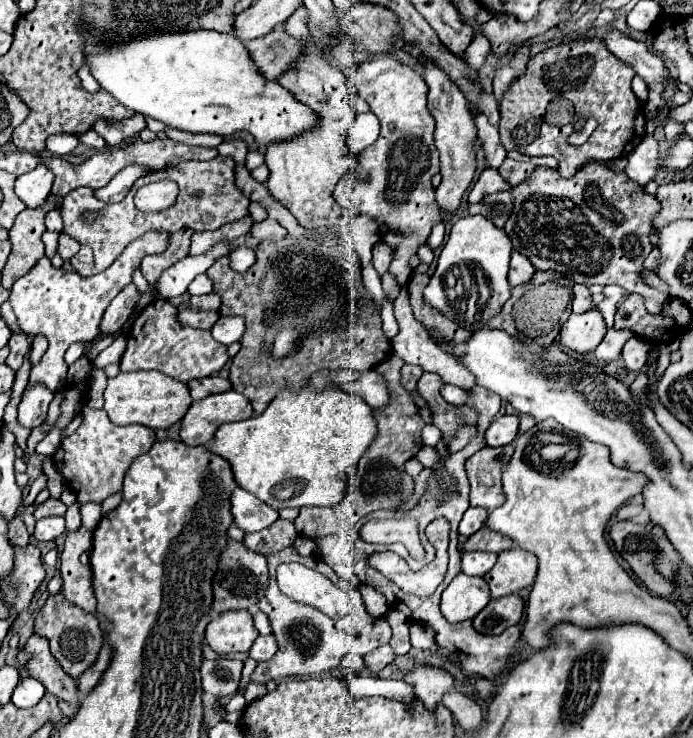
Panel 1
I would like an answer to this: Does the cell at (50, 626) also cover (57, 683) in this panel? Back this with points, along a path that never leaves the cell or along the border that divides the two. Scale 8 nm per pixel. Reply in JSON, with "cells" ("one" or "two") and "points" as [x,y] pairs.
{"cells":"two","points":[[35,632],[44,636],[49,641],[51,654],[61,665],[62,671],[65,671],[66,675],[71,676],[71,678],[76,679]]}

